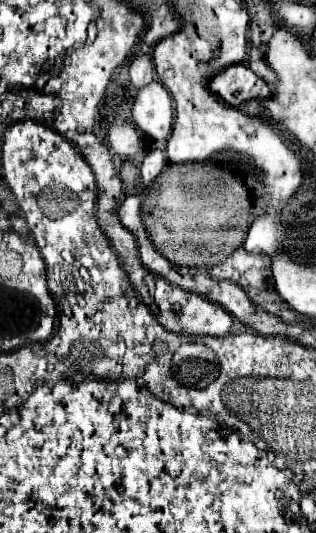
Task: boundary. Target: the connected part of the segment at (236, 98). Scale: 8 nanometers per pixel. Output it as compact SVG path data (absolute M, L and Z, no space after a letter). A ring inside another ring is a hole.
M235 64L223 70L209 82L209 86L211 92L219 94L231 106L241 106L247 100L271 96L267 82L245 64Z

